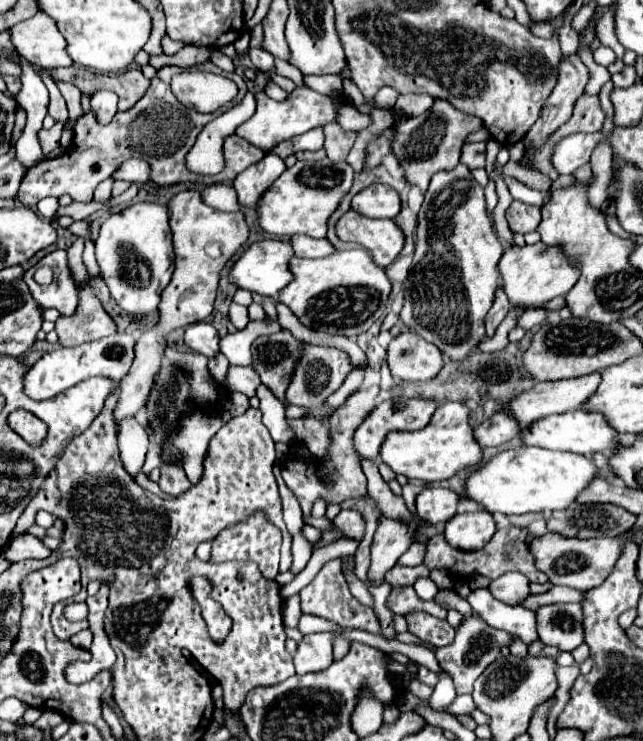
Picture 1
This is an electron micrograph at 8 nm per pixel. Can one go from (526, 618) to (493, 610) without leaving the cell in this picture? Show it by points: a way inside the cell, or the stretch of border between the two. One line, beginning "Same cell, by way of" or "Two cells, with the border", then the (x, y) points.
Same cell, by way of (509, 617)

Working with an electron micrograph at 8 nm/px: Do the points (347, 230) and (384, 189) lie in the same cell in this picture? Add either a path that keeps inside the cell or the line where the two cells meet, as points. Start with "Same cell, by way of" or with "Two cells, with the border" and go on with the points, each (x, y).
Two cells, with the border (352, 209), (357, 210), (360, 214), (363, 214), (364, 216), (368, 216), (368, 218), (387, 218), (389, 220), (395, 220)

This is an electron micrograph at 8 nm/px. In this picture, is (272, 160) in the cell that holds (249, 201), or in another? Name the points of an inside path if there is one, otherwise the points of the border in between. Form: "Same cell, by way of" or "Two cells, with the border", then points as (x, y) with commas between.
Same cell, by way of (249, 184), (259, 179)

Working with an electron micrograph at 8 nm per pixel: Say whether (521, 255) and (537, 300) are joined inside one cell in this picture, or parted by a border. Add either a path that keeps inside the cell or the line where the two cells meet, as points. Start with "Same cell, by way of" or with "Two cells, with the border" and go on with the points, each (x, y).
Same cell, by way of (539, 276)

